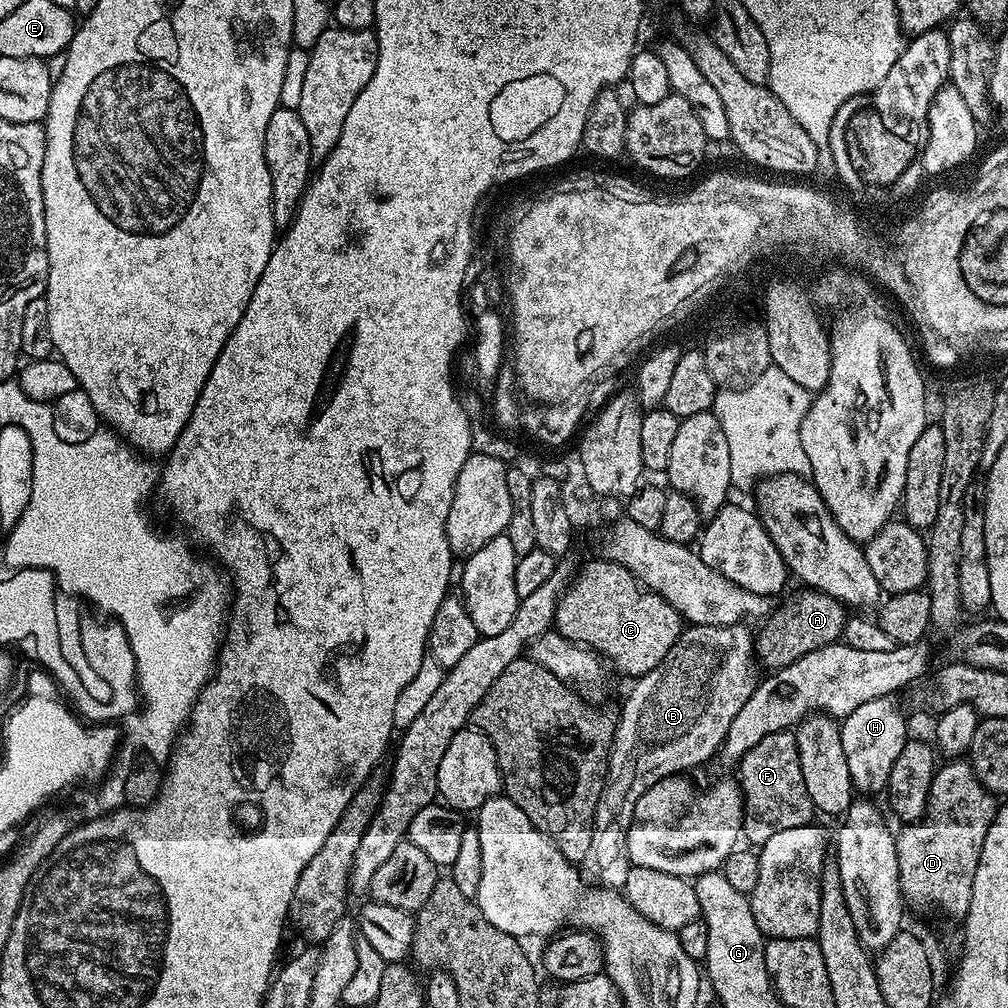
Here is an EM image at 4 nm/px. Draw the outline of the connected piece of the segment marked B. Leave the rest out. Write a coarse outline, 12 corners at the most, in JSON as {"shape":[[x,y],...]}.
{"shape":[[693,624],[618,712],[582,872],[623,889],[634,806],[715,757],[758,683]]}

